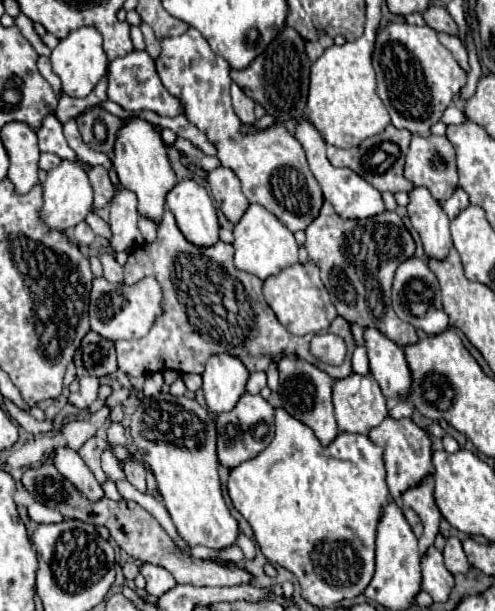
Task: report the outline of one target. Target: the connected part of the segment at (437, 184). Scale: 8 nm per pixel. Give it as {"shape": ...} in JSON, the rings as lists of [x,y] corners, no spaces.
{"shape":[[[412,136],[410,150],[406,154],[406,166],[404,166],[406,178],[414,186],[424,186],[430,190],[430,194],[438,200],[444,202],[454,194],[458,188],[458,172],[456,172],[456,162],[454,162],[454,148],[450,146],[450,140],[446,136],[430,136],[430,138],[418,138]]]}

